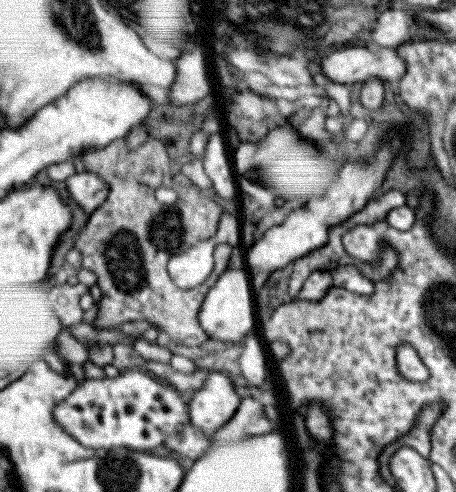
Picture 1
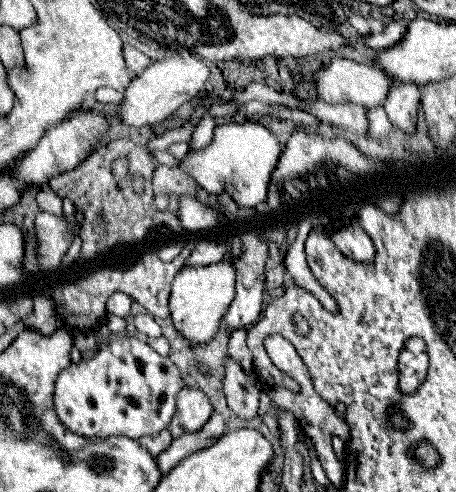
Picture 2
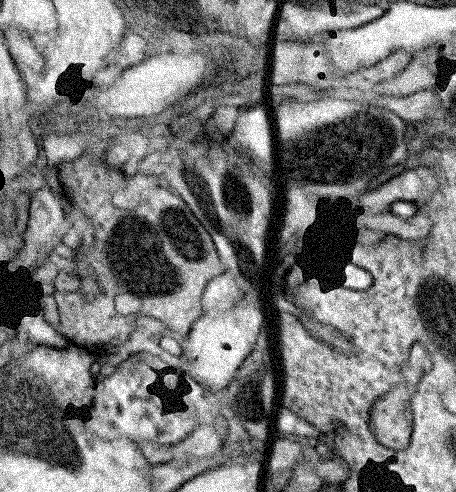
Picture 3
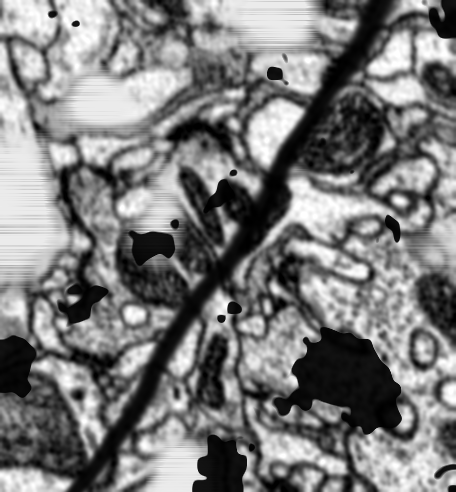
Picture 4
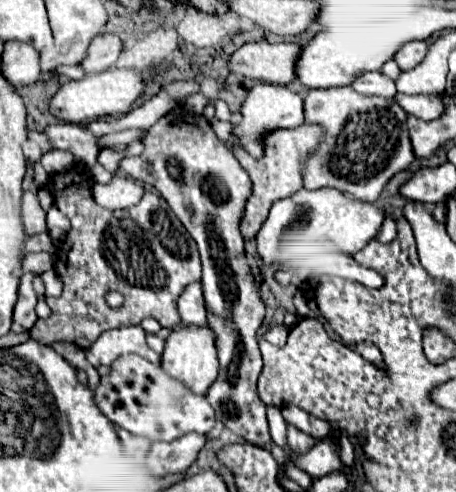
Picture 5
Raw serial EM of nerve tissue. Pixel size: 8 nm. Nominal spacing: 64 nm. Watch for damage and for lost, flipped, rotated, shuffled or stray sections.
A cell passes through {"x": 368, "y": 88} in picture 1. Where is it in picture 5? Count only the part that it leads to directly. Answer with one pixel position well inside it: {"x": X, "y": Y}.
{"x": 411, "y": 54}

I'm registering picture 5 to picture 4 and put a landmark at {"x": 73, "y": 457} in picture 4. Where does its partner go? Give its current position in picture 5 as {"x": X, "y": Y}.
{"x": 55, "y": 447}

